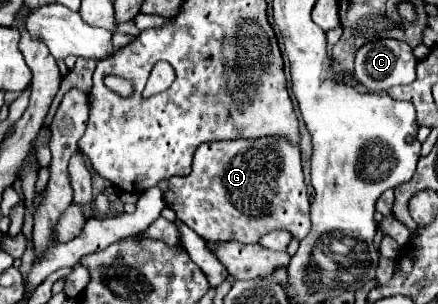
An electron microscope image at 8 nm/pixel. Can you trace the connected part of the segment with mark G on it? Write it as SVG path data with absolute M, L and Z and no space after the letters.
M284 138L200 144L194 154L192 172L188 176L164 178L160 180L158 188L164 194L166 206L172 208L176 216L198 236L212 242L238 240L240 244L256 244L264 234L272 230L288 230L294 238L302 240L310 230L310 200L300 166L300 150Z

